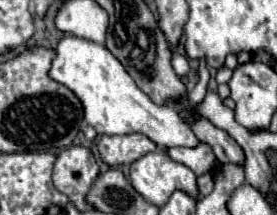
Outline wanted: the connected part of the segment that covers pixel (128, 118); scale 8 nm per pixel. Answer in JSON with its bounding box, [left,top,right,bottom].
[49,36,199,152]

